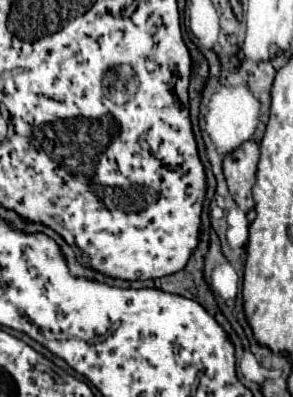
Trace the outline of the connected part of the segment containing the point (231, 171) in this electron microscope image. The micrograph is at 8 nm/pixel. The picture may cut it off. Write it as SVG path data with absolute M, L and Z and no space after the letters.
M254 140L244 142L244 146L240 146L238 150L230 152L224 158L224 176L230 194L244 212L254 208L252 186L256 182L256 164L258 164L258 144Z

